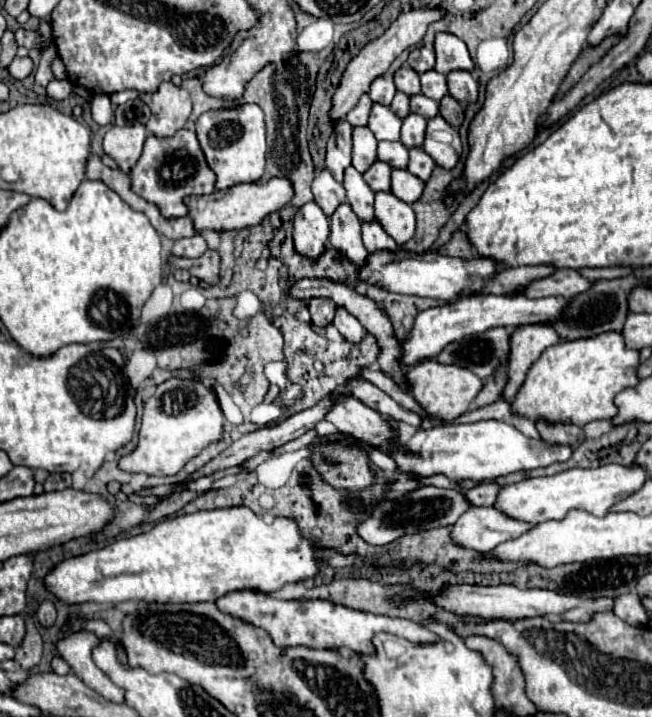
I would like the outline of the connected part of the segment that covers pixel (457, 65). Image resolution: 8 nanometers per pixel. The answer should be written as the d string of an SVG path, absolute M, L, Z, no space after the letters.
M436 33L434 39L434 49L436 49L436 65L434 69L440 73L450 73L456 69L472 71L474 61L468 55L466 43L458 39L452 33Z

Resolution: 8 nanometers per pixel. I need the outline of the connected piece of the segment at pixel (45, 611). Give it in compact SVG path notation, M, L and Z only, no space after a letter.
M42 601L38 611L36 611L36 617L38 617L42 627L54 625L54 621L56 621L56 607L54 607L54 603L52 601Z

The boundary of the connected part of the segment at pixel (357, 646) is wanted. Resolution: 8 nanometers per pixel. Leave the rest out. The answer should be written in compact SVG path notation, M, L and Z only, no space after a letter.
M232 591L226 593L224 597L220 597L216 601L216 607L222 613L228 613L248 625L260 627L264 629L272 641L278 647L312 647L312 649L340 649L340 647L348 647L352 651L364 653L364 655L374 655L376 649L372 645L372 637L376 633L394 633L398 637L404 637L412 643L436 643L440 641L436 633L432 633L428 627L410 621L410 619L402 619L402 617L386 617L386 615L374 615L368 611L358 611L328 599L276 599L268 593L262 591Z

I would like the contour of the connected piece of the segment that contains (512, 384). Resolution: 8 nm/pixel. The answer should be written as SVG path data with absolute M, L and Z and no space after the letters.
M522 325L510 333L510 357L508 357L508 381L500 399L510 401L526 379L532 363L542 351L560 341L558 333L550 325Z

